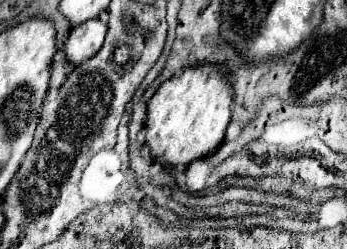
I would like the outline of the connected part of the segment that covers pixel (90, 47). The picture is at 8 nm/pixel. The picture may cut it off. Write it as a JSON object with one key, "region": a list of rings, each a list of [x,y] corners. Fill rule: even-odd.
{"region":[[[98,18],[74,26],[64,44],[64,54],[68,62],[78,66],[84,60],[90,60],[102,48],[104,36],[106,36],[106,24]]]}

